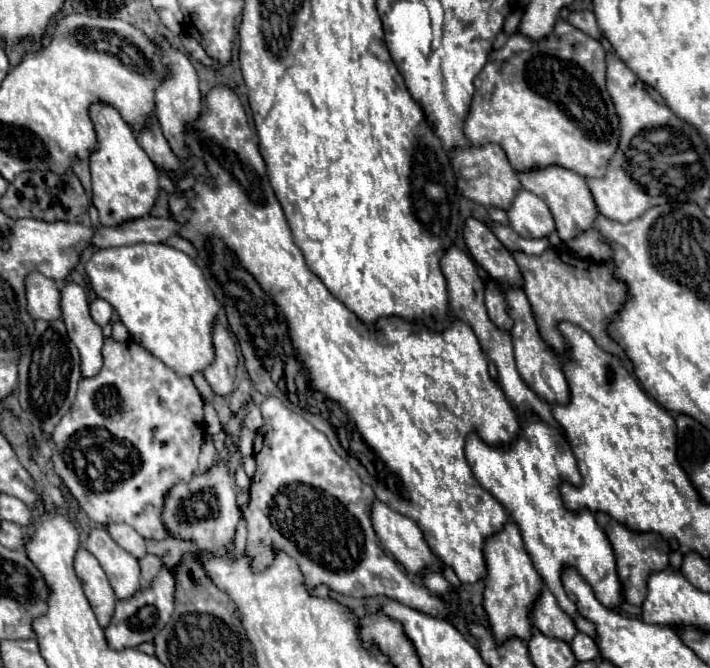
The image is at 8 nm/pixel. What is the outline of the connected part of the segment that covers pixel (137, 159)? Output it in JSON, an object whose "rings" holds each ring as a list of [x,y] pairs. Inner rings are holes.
{"rings":[[[95,103],[91,107],[91,117],[95,123],[95,133],[99,147],[89,157],[91,179],[93,179],[93,205],[99,211],[99,219],[103,227],[115,227],[131,219],[139,219],[151,213],[159,197],[159,171],[143,153],[131,127],[121,119],[119,111]]]}

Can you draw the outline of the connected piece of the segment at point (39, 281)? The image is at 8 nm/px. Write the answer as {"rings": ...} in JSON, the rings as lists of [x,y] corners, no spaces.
{"rings":[[[33,273],[25,281],[27,287],[27,309],[33,319],[61,319],[61,293],[53,279]]]}

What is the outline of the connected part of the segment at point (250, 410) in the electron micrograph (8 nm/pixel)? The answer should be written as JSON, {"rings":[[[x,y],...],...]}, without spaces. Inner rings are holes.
{"rings":[[[249,403],[247,405],[247,417],[245,417],[245,427],[251,431],[257,431],[263,425],[263,417],[261,417],[261,409],[257,403]]]}

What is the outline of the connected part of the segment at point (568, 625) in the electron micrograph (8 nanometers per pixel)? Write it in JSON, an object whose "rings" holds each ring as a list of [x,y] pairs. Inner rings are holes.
{"rings":[[[543,589],[541,597],[531,613],[531,621],[543,635],[547,635],[551,639],[571,643],[573,637],[577,635],[575,623],[571,621],[571,617],[567,617],[567,613],[563,613],[563,609],[557,605],[557,601],[549,589]]]}

